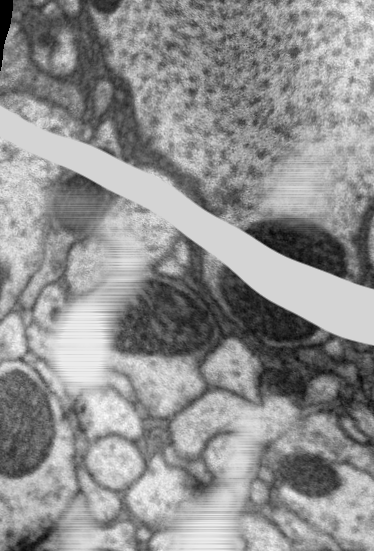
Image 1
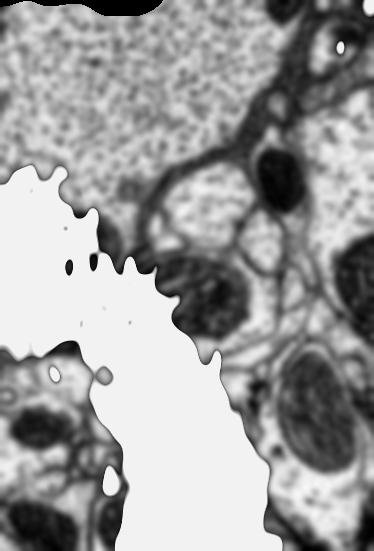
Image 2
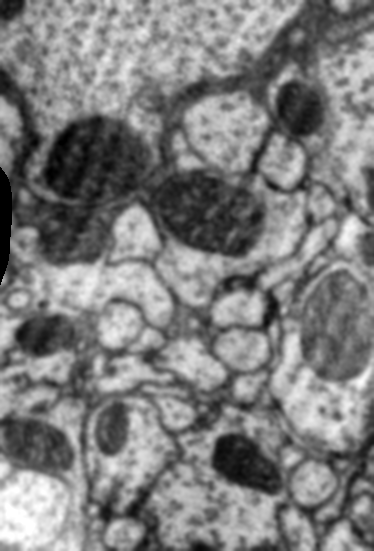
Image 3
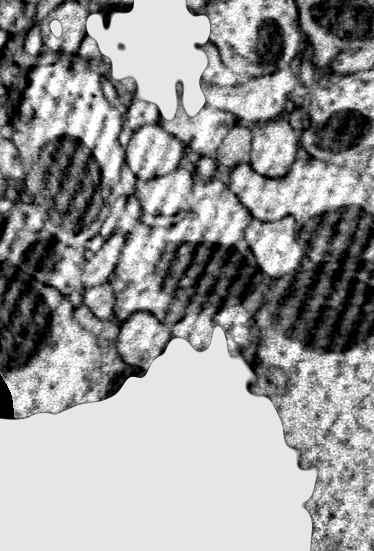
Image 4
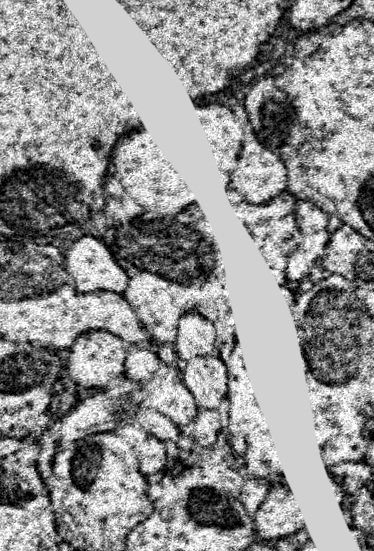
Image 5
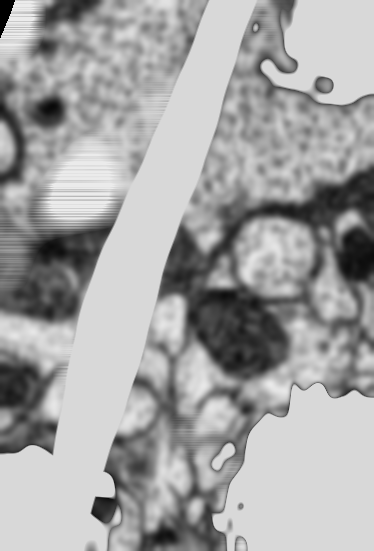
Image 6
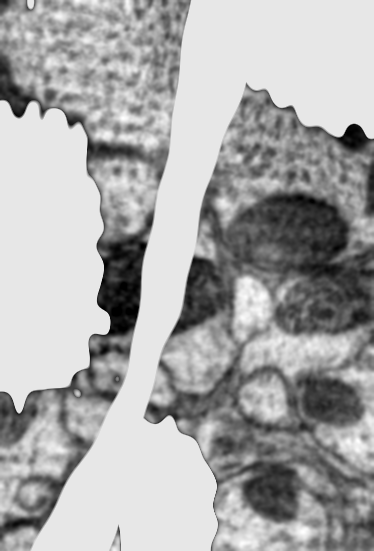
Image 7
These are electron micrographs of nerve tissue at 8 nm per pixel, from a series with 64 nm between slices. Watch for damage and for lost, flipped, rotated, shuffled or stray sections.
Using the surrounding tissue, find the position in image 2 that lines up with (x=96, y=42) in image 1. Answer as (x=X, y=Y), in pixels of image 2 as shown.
(x=292, y=50)

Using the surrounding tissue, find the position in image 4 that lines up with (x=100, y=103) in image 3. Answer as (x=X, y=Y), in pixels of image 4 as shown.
(x=330, y=368)

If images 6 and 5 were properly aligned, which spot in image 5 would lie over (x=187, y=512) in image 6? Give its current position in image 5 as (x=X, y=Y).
(x=196, y=434)

